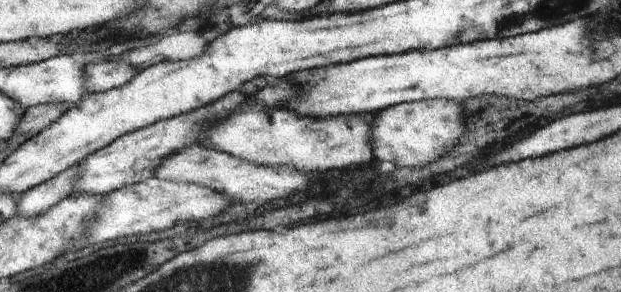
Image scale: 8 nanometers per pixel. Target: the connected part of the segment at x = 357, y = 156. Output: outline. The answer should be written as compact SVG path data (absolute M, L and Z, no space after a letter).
M243 104L243 107L228 119L209 128L198 145L215 147L238 156L240 159L265 166L292 166L303 172L328 172L344 170L352 165L370 163L376 157L371 146L371 122L373 114L350 114L311 118L301 116L296 110L258 107L258 104Z

